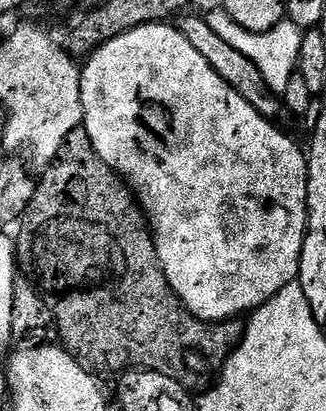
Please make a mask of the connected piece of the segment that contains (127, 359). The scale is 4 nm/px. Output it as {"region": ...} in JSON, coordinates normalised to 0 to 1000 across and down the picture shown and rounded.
{"region":[[[252,309],[227,314],[193,341],[193,353],[181,360],[181,380],[141,404],[135,421],[144,423],[132,433],[126,428],[117,433],[101,484],[64,530],[71,560],[52,567],[52,616],[74,637],[95,635],[95,655],[107,662],[104,691],[113,696],[150,762],[156,752],[160,766],[169,769],[169,791],[181,798],[184,825],[178,822],[178,827],[187,832],[190,847],[202,849],[267,905],[294,912],[365,908],[374,898],[454,898],[463,908],[491,908],[500,915],[491,920],[521,922],[583,951],[604,951],[604,946],[610,946],[607,951],[632,951],[650,944],[672,910],[684,903],[687,881],[736,837],[752,808],[748,793],[721,776],[681,786],[629,783],[610,771],[595,771],[555,737],[555,727],[528,715],[512,672],[500,667],[488,625],[475,616],[475,589],[457,582],[457,557],[445,545],[439,511],[420,504],[414,474],[393,460],[387,440],[365,423],[347,418],[291,375],[291,360],[264,314]]]}

